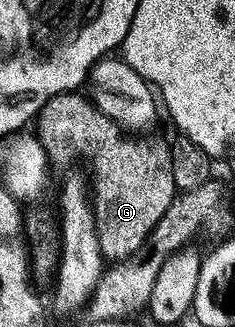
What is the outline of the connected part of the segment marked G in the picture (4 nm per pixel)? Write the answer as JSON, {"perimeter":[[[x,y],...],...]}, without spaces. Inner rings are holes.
{"perimeter":[[[80,92],[54,96],[35,119],[35,137],[48,154],[49,163],[68,166],[75,158],[88,158],[92,165],[90,175],[90,197],[93,214],[96,217],[97,236],[103,257],[108,260],[129,258],[150,236],[154,224],[162,220],[166,208],[176,199],[178,189],[171,175],[171,152],[169,143],[152,136],[136,136],[127,133],[117,122],[110,121],[93,104],[91,97]]]}

